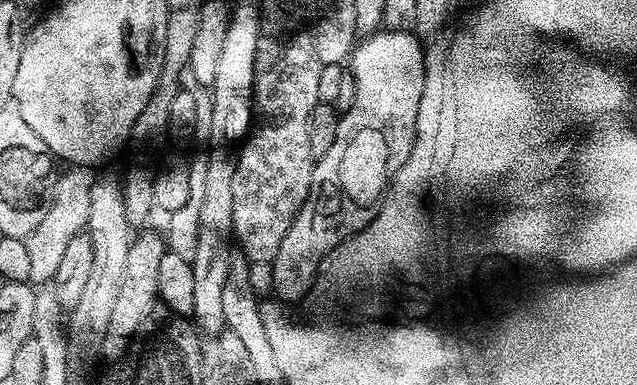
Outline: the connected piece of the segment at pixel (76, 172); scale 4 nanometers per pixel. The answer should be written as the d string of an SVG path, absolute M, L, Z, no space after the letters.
M76 165L65 170L67 173L62 178L57 178L52 189L48 215L44 215L44 223L36 226L24 239L28 247L30 257L30 279L29 284L42 287L45 283L53 282L58 264L62 260L64 250L68 242L75 235L84 232L88 223L88 210L92 208L92 187L96 180L95 170L85 165Z

